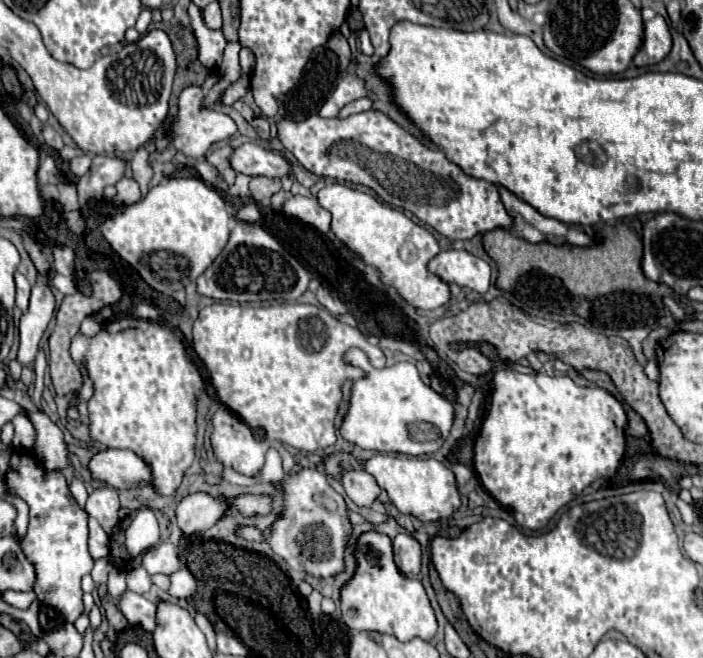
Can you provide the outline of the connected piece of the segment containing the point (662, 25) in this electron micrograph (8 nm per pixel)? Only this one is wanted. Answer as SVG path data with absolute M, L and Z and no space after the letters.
M662 15L644 23L644 41L634 57L638 67L650 67L660 63L672 49L672 33Z

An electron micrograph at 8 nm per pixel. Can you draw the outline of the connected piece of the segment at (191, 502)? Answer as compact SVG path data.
M192 493L184 497L176 507L176 521L184 535L198 535L210 529L226 511L222 499L214 499L208 493Z

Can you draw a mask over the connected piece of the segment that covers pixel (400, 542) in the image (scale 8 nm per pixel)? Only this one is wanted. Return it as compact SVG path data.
M400 533L394 537L392 545L394 545L394 561L400 573L406 577L416 577L420 573L420 559L422 559L420 543L412 535Z

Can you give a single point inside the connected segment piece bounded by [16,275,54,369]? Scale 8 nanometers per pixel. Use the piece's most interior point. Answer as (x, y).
(33, 323)

